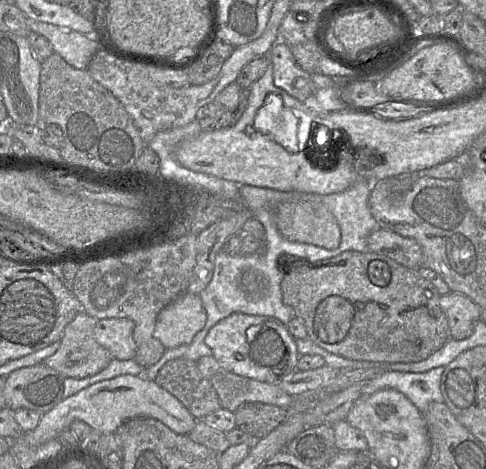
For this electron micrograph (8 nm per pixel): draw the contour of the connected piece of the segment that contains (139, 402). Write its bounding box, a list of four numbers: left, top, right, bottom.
[25,375,197,446]

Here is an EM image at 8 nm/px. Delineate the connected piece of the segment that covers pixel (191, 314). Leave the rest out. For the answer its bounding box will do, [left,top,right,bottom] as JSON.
[153,292,207,349]

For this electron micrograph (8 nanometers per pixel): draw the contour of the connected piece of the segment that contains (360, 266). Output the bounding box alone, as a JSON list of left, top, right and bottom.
[281,251,450,365]

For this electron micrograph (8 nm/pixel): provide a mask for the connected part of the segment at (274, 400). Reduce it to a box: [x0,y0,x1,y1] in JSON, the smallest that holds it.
[196,356,294,412]

